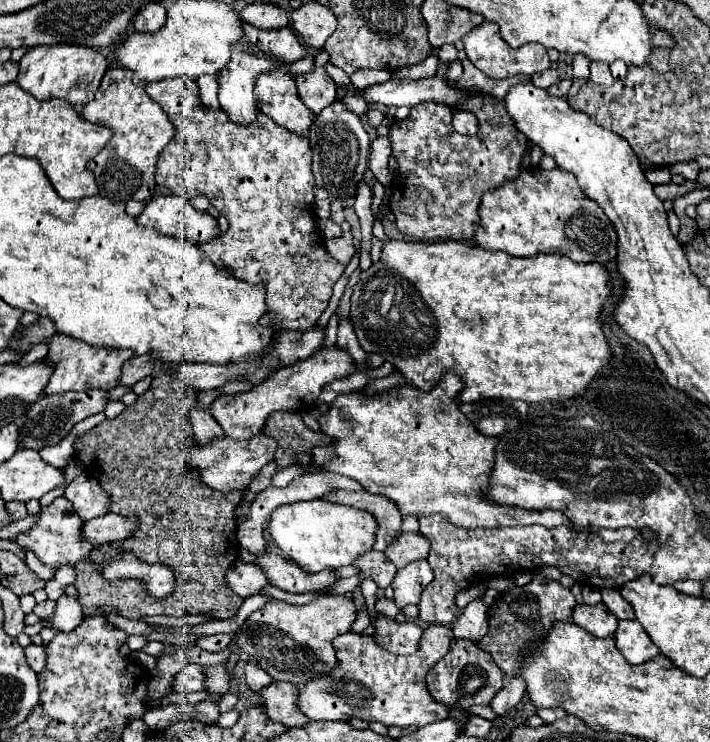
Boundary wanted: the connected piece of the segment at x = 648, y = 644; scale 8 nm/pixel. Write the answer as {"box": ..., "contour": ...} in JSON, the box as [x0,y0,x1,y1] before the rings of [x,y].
{"box":[614,621,660,663],"contour":[[[620,621],[618,631],[614,633],[614,639],[616,639],[618,651],[630,663],[646,663],[648,659],[660,653],[638,621]]]}

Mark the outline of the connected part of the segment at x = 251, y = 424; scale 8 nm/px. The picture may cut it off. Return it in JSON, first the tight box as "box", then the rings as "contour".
{"box":[210,347,356,439],"contour":[[[340,347],[320,349],[312,357],[304,359],[302,363],[294,363],[294,367],[282,367],[274,371],[270,377],[264,379],[264,383],[252,387],[246,393],[220,395],[210,405],[210,411],[226,435],[230,435],[232,439],[252,439],[262,431],[270,413],[280,409],[298,411],[302,409],[302,405],[310,405],[314,399],[318,399],[324,385],[332,383],[334,379],[348,377],[354,371],[356,371],[356,363],[350,359],[350,355],[344,349]]]}

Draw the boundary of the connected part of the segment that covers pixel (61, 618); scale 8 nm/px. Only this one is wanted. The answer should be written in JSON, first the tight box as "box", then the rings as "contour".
{"box":[23,595,82,637],"contour":[[[62,595],[56,601],[56,609],[54,609],[54,613],[50,617],[42,619],[36,625],[26,625],[23,632],[31,637],[36,633],[40,633],[44,627],[50,627],[50,629],[56,629],[56,631],[70,631],[80,621],[82,621],[80,603],[72,595]]]}

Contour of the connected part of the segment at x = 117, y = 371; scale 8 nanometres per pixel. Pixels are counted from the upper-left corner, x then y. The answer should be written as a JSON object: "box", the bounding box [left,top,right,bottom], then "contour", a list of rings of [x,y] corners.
{"box":[46,335,134,395],"contour":[[[54,335],[48,339],[46,363],[52,363],[54,373],[46,385],[46,395],[66,393],[66,391],[86,391],[86,389],[104,389],[110,391],[120,383],[122,365],[134,353],[130,349],[110,349],[110,347],[90,347],[68,335]]]}

